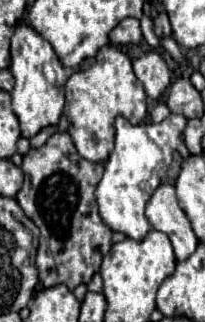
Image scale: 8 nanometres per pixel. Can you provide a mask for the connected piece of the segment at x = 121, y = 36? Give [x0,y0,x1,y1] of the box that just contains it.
[110,18,142,44]

